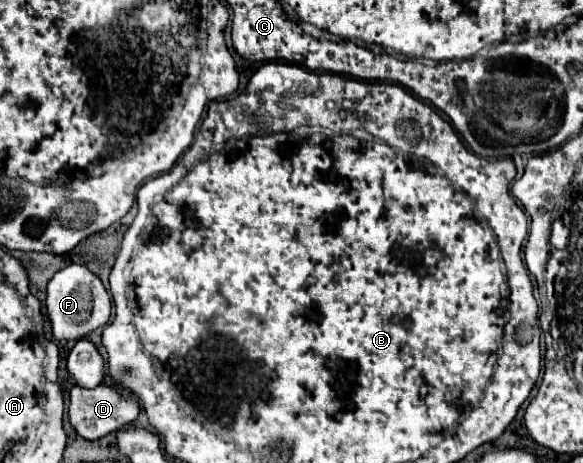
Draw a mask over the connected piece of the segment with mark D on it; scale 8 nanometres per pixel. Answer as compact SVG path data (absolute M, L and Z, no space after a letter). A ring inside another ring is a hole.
M100 384L92 390L74 386L70 390L70 406L68 406L70 424L86 440L100 440L100 438L108 436L110 432L118 432L118 430L130 426L138 418L138 412L140 412L138 400L134 396L122 396L122 392L116 390L114 386Z

